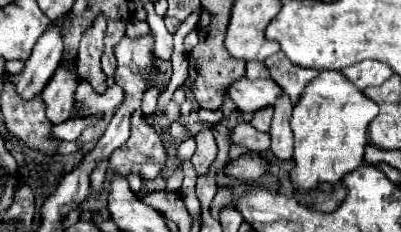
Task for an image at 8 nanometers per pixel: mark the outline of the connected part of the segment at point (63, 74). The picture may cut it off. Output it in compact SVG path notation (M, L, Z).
M60 65L48 85L42 91L42 101L46 103L46 117L54 125L60 125L72 117L74 89L78 85L76 71Z

